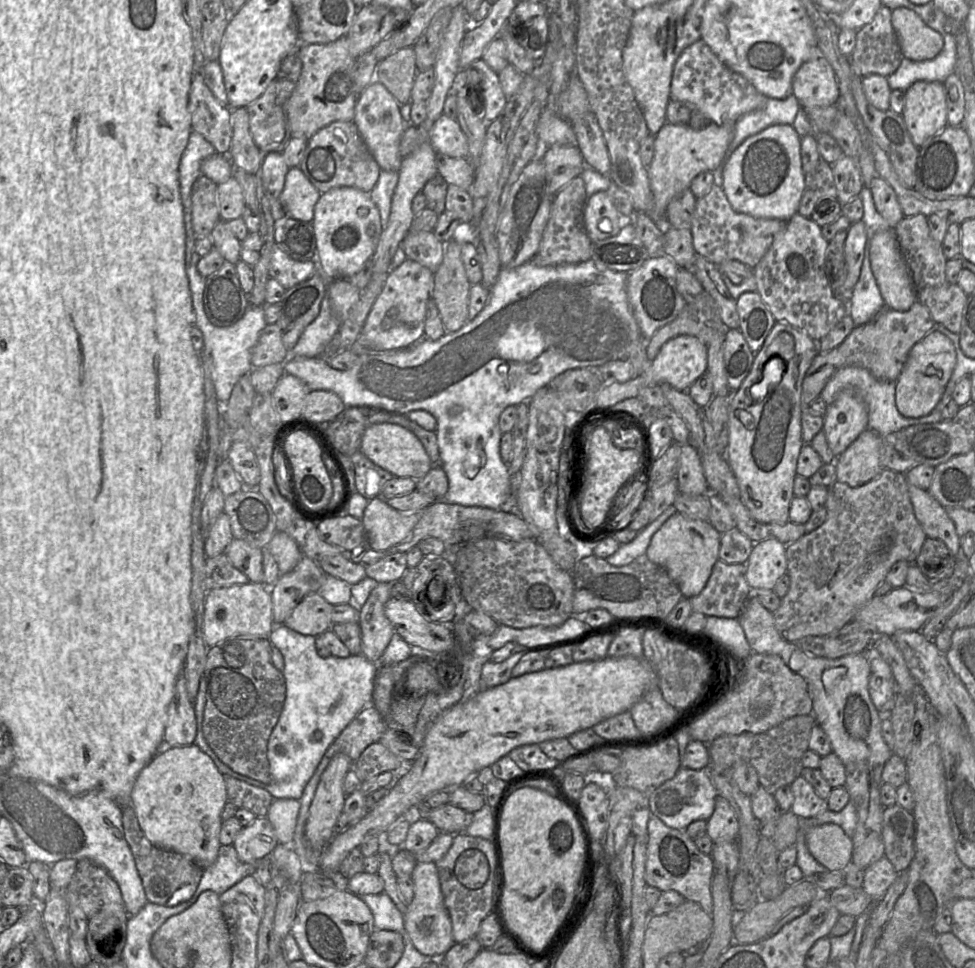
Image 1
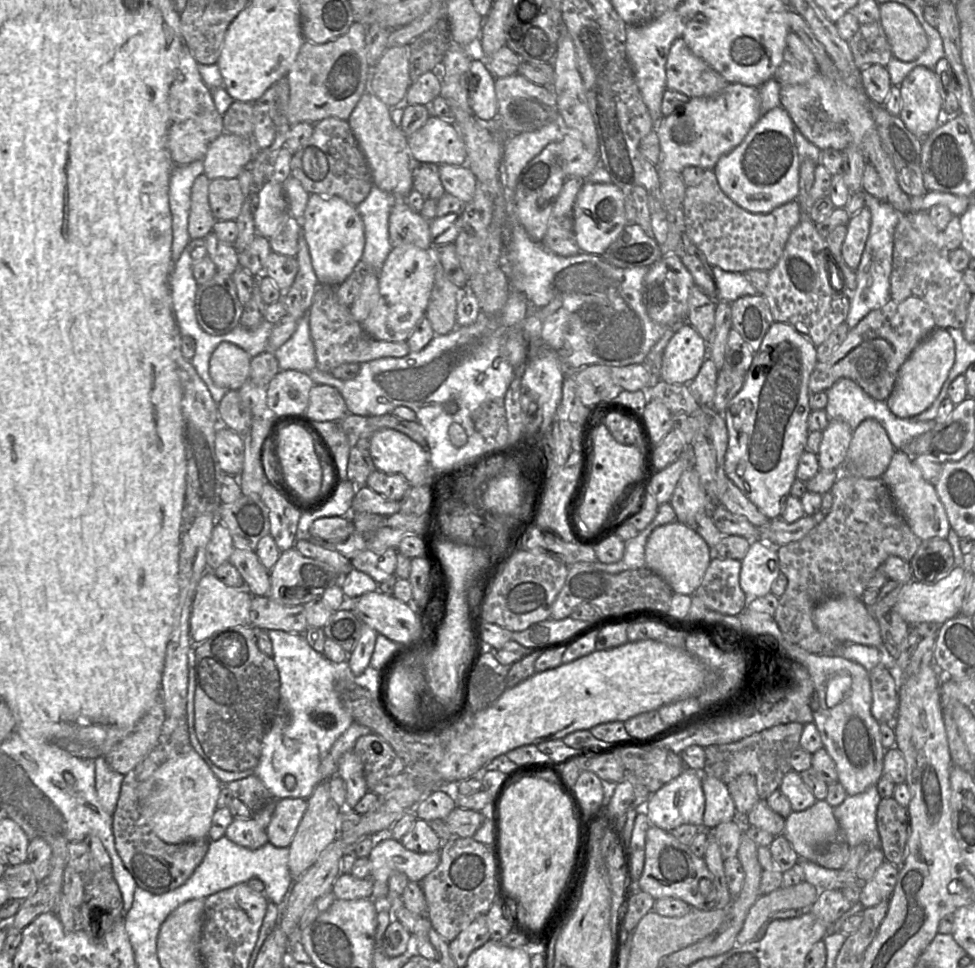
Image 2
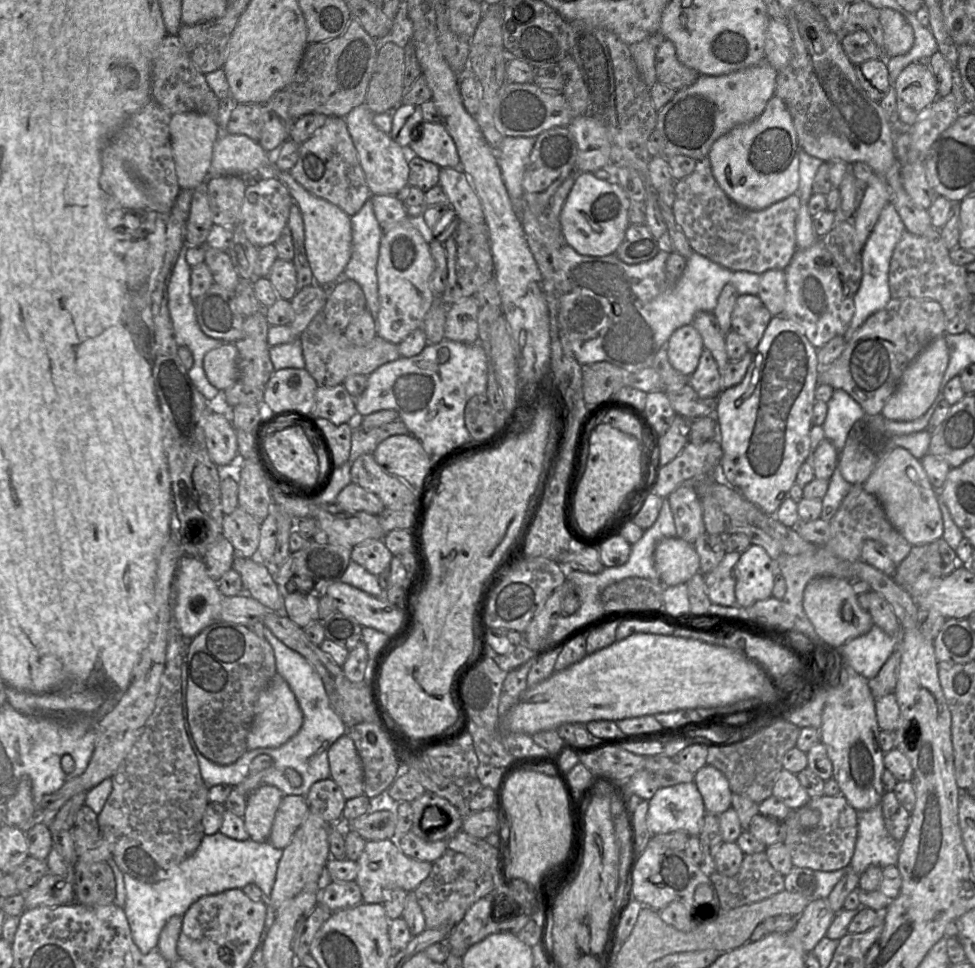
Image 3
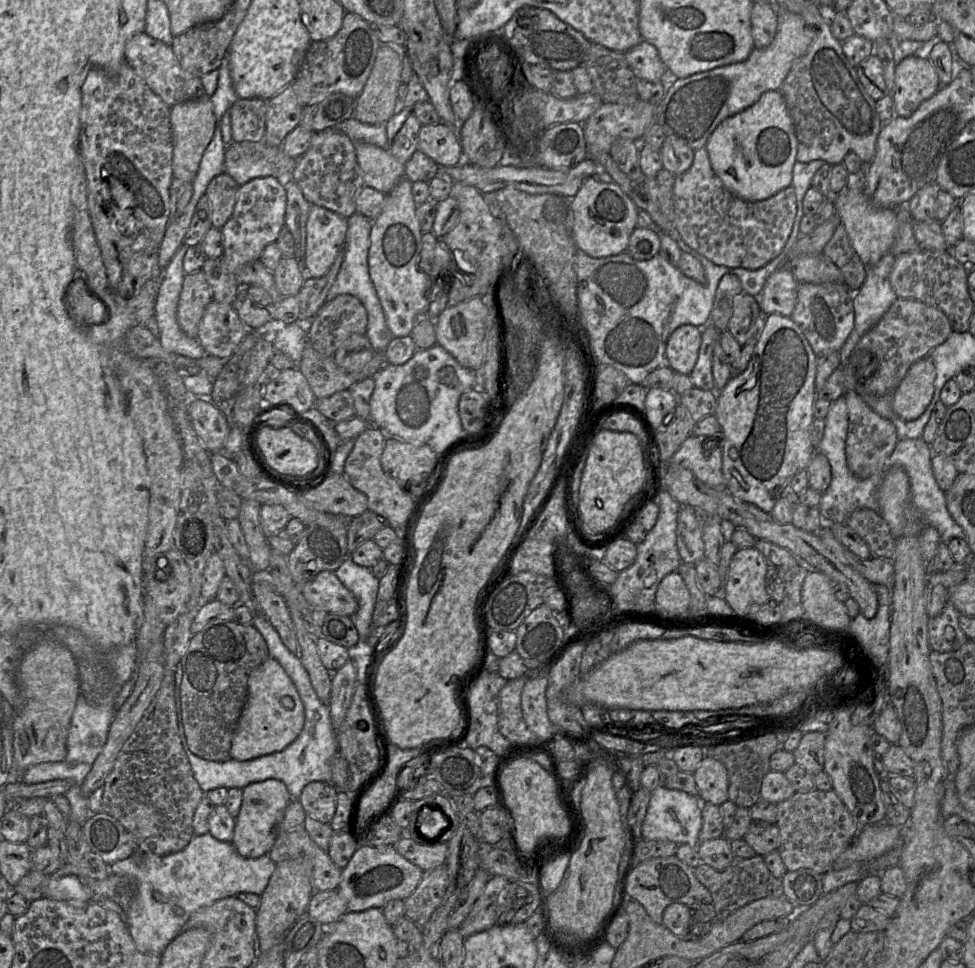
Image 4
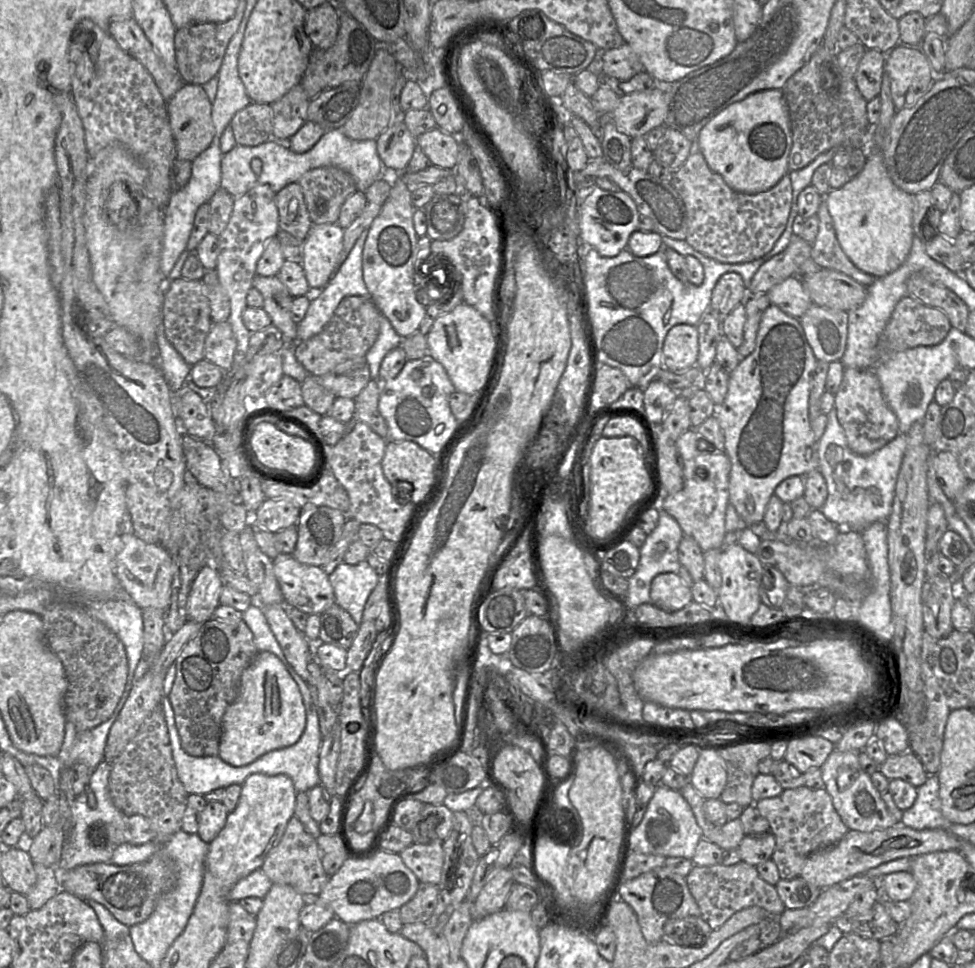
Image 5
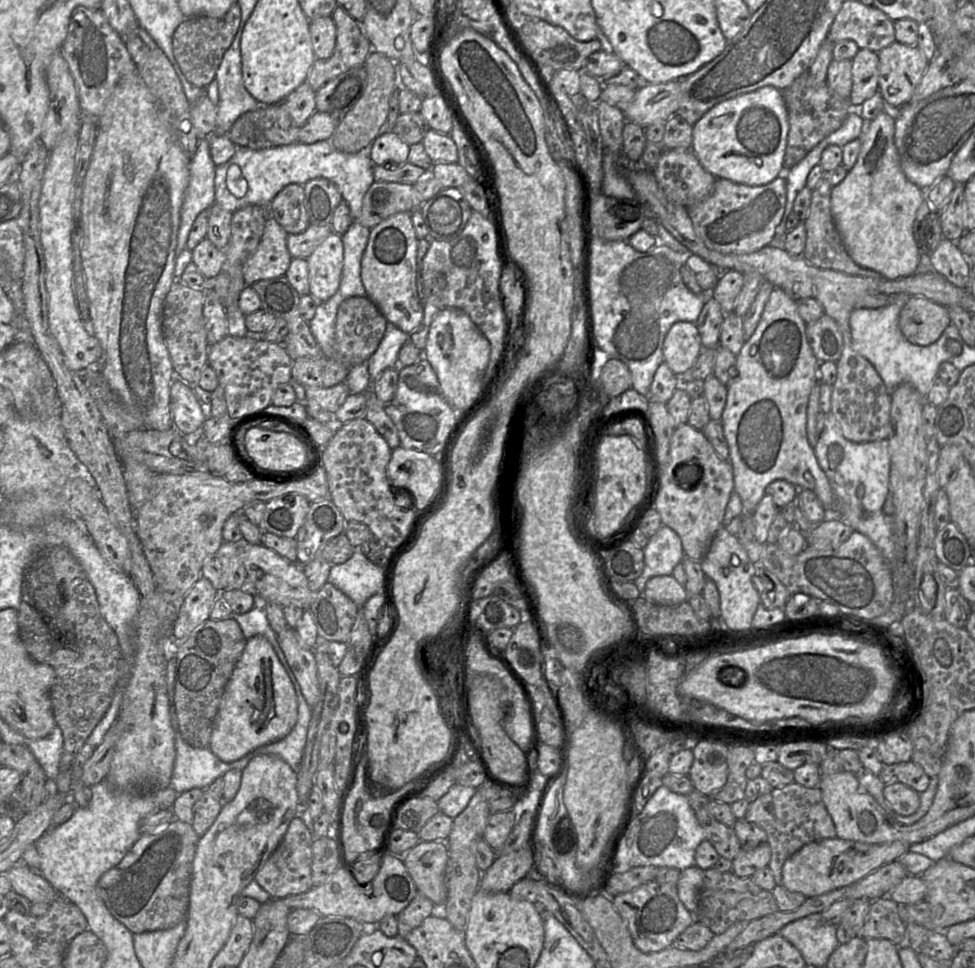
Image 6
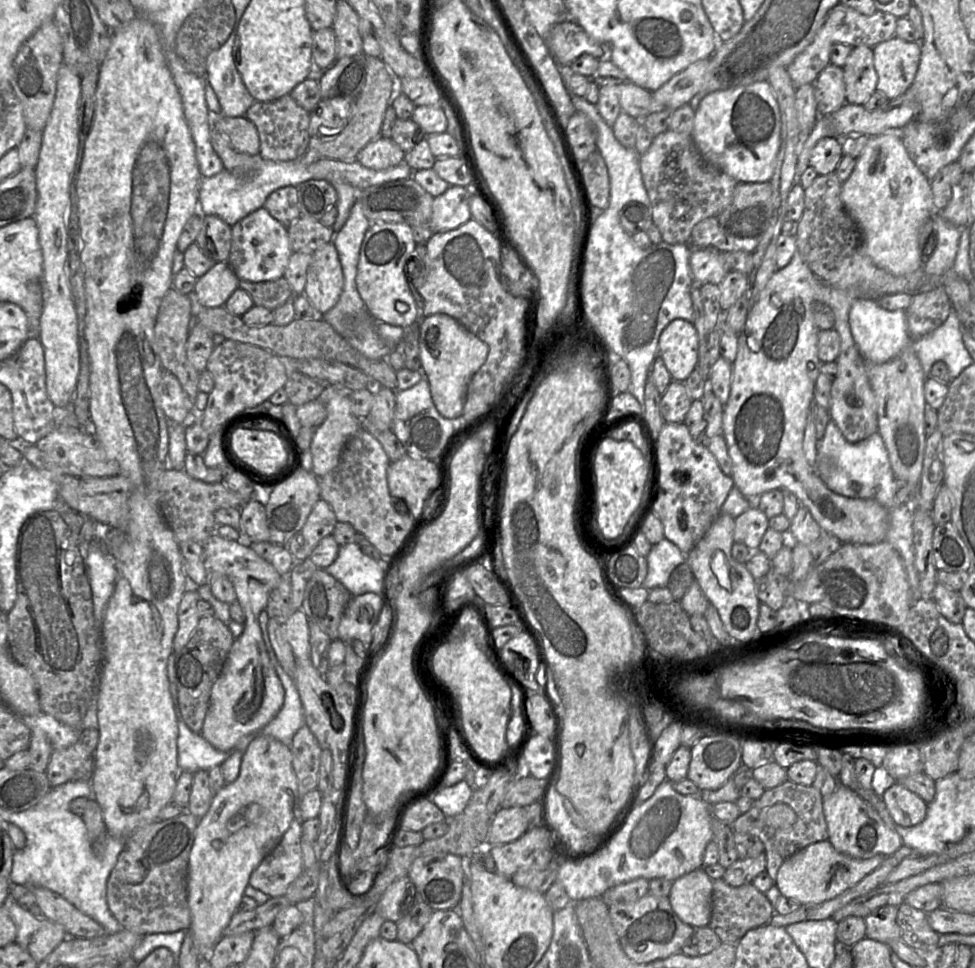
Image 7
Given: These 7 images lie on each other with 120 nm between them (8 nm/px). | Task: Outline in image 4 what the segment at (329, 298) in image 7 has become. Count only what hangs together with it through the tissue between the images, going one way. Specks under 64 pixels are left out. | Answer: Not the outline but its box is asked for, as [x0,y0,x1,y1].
[304,206,347,278]

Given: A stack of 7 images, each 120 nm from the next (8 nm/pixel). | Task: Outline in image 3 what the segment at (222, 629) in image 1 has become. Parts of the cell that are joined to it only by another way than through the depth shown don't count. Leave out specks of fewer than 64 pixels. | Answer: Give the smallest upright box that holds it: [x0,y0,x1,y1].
[172,555,225,639]

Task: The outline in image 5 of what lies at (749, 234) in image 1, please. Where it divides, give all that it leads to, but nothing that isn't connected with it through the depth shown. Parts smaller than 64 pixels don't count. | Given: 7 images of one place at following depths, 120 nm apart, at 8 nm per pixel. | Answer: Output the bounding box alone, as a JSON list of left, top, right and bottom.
[670,142,793,264]

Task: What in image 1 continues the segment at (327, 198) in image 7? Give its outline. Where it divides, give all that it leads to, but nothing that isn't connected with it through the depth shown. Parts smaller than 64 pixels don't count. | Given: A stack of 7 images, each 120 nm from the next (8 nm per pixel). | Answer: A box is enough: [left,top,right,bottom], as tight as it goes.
[299,121,381,193]

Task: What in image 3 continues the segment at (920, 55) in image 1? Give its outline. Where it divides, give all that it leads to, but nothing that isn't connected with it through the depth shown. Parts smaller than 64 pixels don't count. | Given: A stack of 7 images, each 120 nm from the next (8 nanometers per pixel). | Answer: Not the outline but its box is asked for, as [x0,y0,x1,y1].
[879,8,914,59]

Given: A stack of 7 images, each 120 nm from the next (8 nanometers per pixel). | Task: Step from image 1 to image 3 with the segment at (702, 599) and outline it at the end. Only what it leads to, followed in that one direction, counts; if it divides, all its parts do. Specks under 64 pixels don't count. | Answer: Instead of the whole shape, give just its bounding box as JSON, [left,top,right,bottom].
[704,552,741,605]

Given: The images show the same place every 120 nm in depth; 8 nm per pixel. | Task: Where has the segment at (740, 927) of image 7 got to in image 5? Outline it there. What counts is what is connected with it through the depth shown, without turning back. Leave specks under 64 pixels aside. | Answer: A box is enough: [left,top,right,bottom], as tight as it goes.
[686,861,786,930]

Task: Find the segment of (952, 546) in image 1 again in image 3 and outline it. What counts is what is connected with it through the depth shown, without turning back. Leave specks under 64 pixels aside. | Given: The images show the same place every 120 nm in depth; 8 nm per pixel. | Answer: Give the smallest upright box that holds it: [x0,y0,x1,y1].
[862,446,944,545]

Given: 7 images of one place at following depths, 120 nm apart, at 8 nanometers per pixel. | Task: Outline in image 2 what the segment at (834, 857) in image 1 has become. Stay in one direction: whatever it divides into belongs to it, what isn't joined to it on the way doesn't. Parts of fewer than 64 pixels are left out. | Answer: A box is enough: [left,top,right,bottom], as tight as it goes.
[782,800,841,863]

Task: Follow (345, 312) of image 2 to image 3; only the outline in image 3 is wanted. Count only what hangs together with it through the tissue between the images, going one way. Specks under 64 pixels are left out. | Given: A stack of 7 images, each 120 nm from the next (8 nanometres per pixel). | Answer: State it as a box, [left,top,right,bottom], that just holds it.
[299,311,401,387]

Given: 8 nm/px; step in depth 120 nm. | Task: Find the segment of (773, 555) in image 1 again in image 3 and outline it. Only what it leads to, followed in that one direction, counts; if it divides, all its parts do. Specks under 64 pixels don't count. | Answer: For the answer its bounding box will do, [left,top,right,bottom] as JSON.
[734,544,775,608]

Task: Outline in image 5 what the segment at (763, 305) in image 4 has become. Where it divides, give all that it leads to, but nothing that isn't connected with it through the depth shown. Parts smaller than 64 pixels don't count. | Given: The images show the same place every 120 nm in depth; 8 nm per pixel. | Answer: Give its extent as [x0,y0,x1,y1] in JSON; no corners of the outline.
[767,276,813,319]

